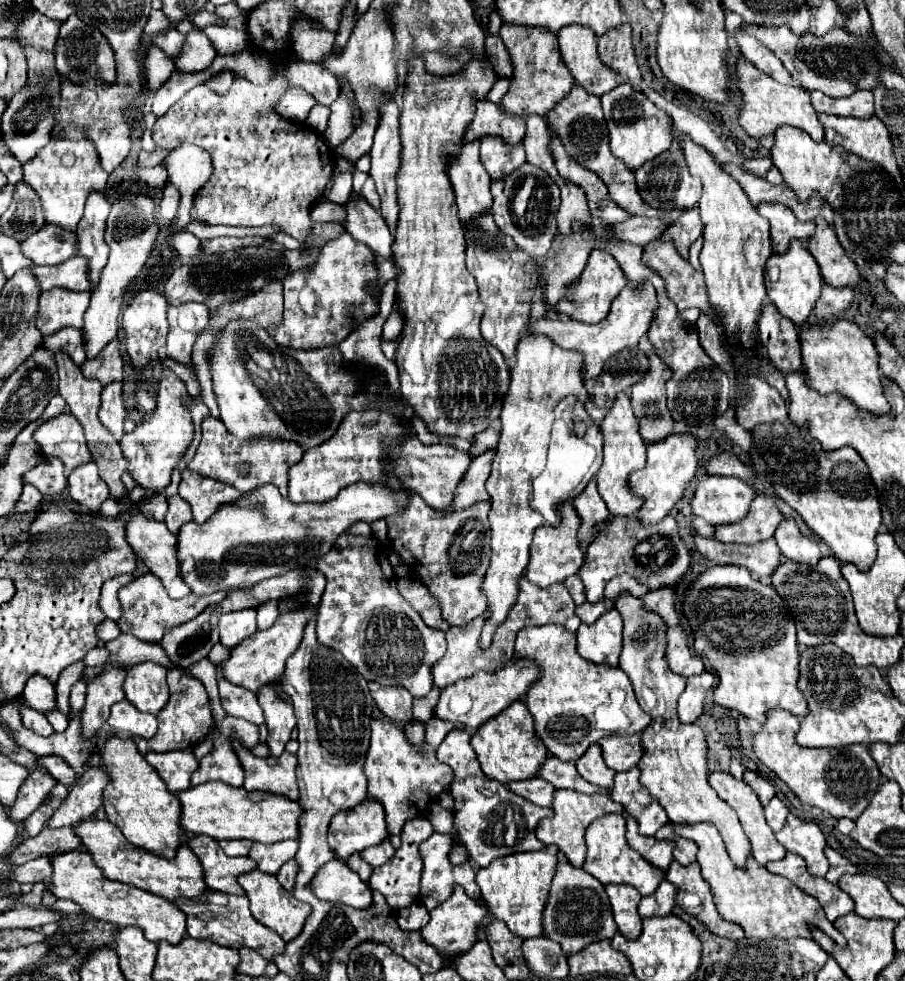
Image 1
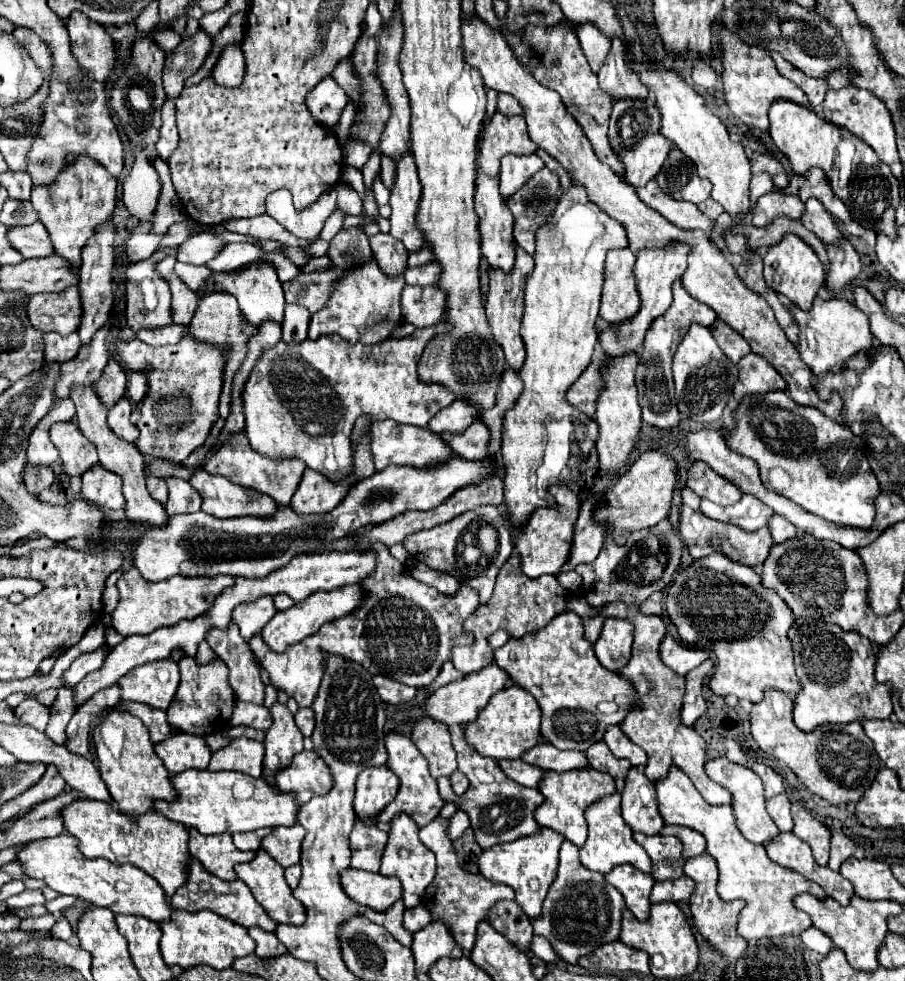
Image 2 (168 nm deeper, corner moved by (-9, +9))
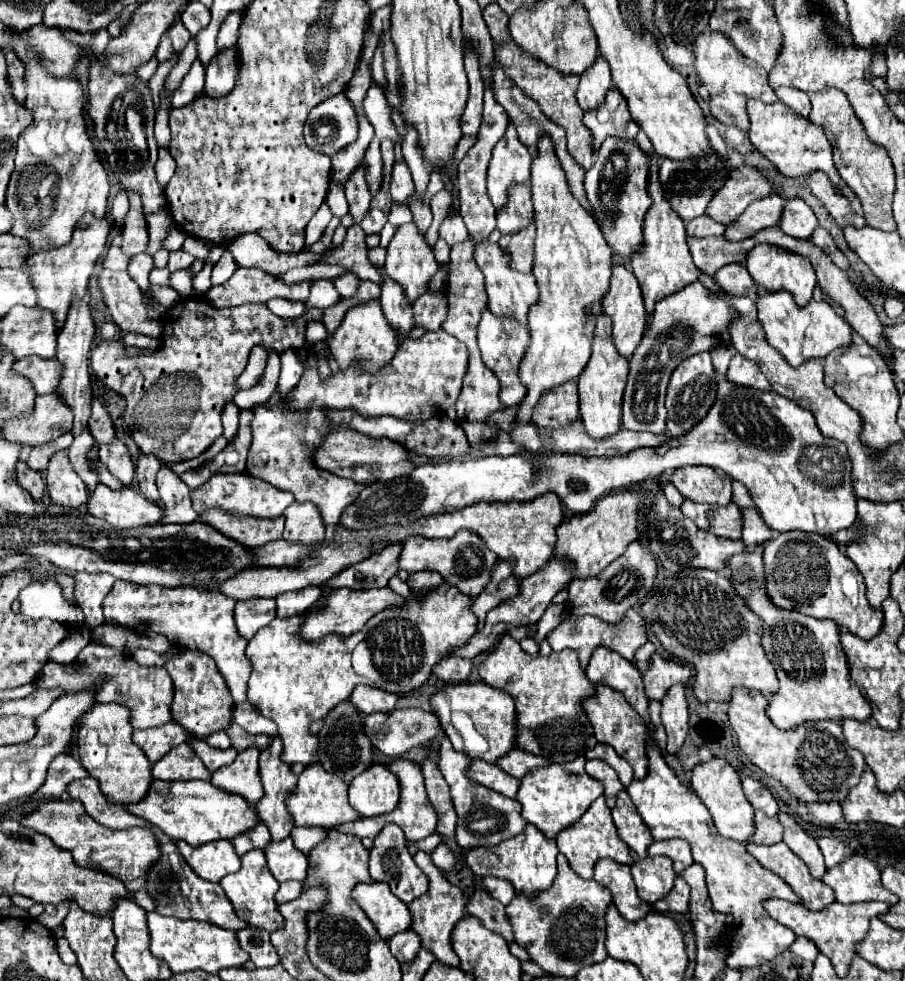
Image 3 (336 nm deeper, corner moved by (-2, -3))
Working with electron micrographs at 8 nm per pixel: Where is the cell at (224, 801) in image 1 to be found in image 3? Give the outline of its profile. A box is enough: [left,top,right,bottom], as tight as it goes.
[126,780,258,846]

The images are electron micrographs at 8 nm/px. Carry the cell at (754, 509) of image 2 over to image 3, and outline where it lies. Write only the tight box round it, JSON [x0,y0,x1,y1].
[680,500,742,540]

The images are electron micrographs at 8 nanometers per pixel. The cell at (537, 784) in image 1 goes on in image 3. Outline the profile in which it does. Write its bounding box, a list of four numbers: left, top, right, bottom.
[466,760,520,798]

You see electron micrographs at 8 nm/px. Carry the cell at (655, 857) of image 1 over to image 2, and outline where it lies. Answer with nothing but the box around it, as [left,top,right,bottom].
[633,832,683,882]

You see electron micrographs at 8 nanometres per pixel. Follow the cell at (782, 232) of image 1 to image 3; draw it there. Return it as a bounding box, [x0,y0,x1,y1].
[724,192,784,242]

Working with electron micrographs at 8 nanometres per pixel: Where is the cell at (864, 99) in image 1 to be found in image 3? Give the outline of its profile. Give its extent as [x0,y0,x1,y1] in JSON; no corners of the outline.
[774,88,810,118]

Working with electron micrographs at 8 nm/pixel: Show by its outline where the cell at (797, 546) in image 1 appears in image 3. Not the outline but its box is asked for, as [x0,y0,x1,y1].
[742,508,772,552]

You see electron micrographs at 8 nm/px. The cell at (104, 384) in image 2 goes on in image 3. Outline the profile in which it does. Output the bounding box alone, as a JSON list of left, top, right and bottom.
[88,398,116,444]

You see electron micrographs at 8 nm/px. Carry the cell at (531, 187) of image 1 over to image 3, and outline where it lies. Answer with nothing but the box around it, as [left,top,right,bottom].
[498,222,534,272]

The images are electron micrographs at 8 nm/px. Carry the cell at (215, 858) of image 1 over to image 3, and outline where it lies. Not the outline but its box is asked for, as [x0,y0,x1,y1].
[176,840,240,882]

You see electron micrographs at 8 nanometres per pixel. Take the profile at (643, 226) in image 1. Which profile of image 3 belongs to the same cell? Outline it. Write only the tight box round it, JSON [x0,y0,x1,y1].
[510,134,612,458]

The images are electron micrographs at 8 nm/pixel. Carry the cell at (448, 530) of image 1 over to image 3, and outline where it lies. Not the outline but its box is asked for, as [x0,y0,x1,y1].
[400,530,496,596]

